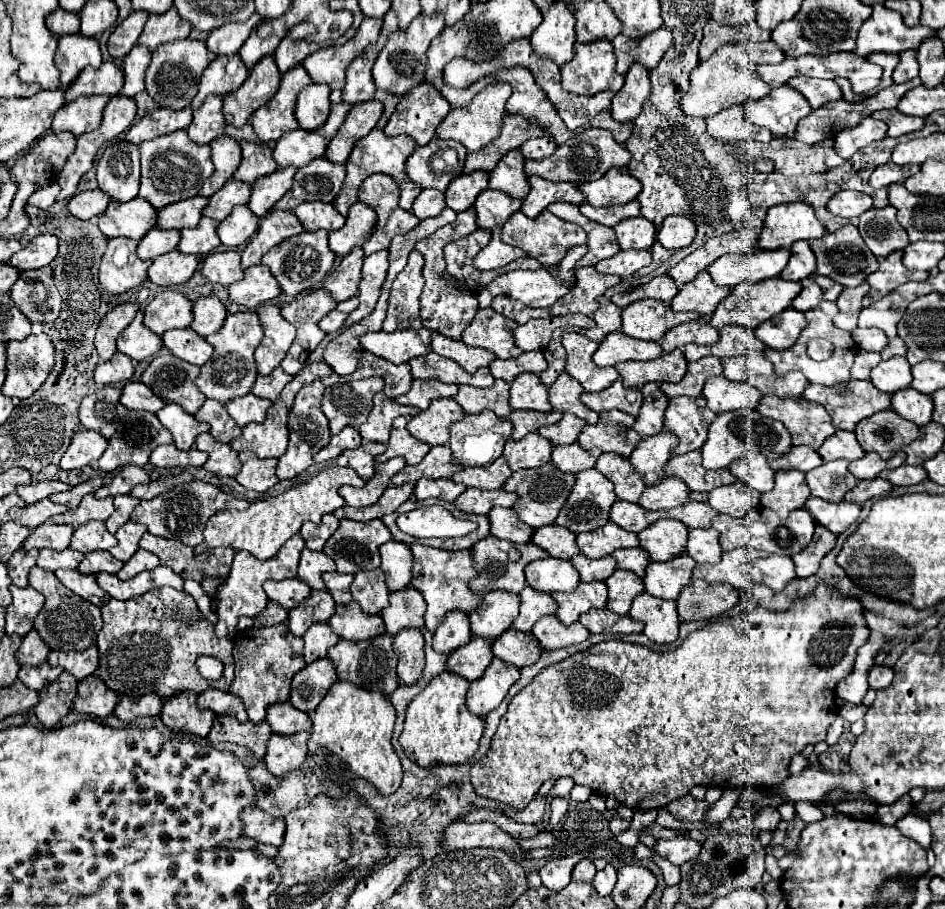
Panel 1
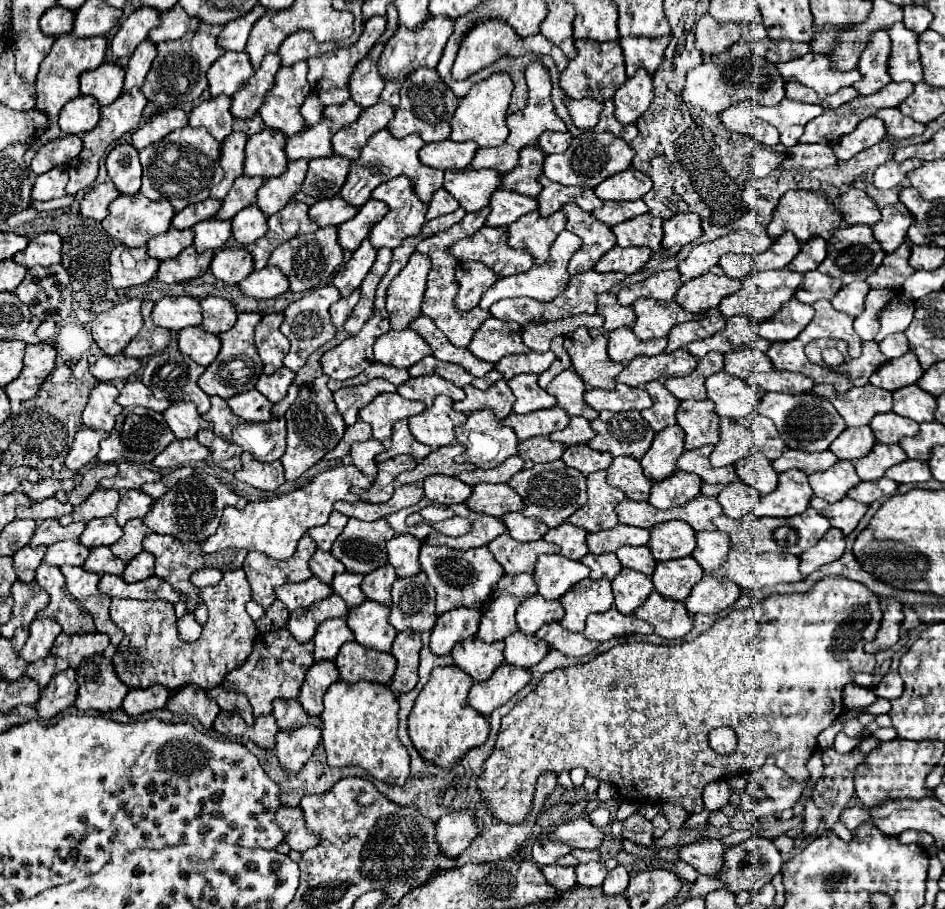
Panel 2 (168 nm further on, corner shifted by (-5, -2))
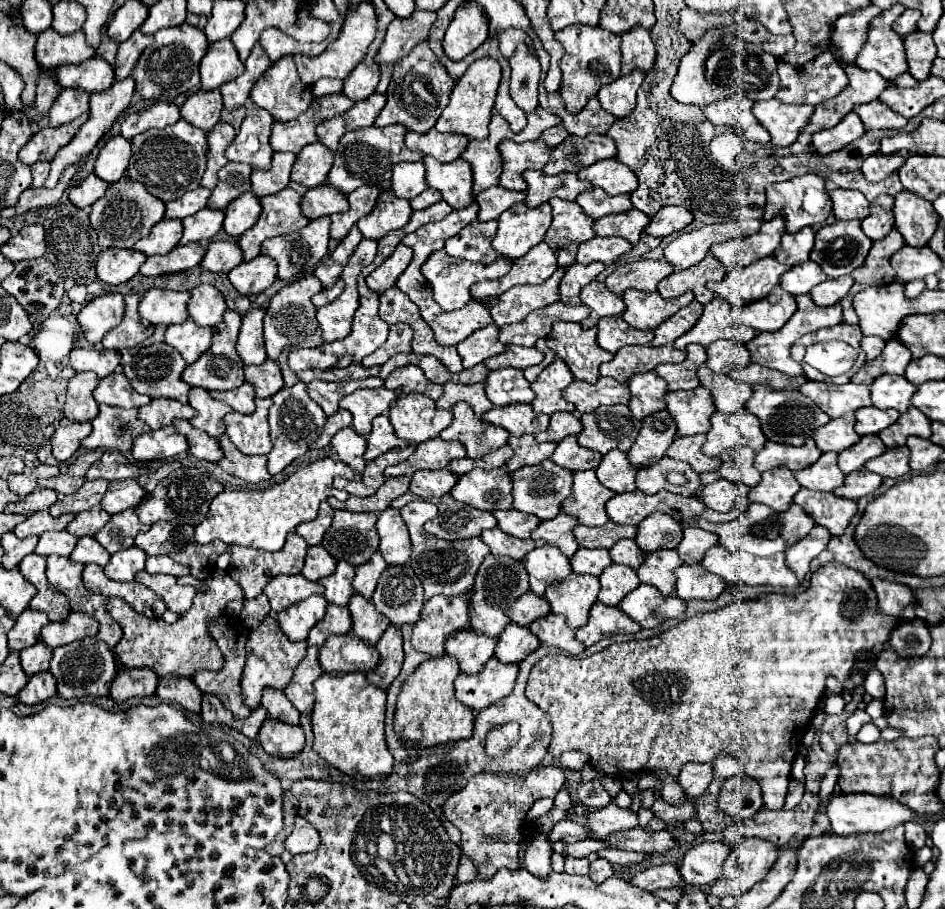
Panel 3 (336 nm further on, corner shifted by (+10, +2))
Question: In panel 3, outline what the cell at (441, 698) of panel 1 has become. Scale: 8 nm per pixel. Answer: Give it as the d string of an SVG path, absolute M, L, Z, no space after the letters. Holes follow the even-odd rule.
M450 655L432 657L404 681L396 701L394 731L410 747L434 747L440 743L468 739L474 727L474 711L454 697L454 679L458 677L458 661Z

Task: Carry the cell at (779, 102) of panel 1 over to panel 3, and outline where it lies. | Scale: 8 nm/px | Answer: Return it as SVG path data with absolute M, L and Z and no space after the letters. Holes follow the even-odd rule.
M778 99L758 101L752 109L754 117L766 127L774 147L792 145L804 125L808 125L814 107L812 105L786 105Z

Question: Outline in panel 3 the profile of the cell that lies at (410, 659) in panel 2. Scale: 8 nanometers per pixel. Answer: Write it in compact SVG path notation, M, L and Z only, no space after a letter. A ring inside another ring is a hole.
M390 625L384 635L380 637L380 641L376 643L376 649L380 653L380 663L374 671L366 673L368 681L374 687L380 689L388 689L388 685L396 679L396 675L402 669L402 637L400 637L400 629Z

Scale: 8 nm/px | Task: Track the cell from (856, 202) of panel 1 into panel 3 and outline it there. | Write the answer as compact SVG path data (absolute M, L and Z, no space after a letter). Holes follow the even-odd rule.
M834 189L830 191L830 199L832 199L832 213L840 221L868 217L868 201L860 191Z

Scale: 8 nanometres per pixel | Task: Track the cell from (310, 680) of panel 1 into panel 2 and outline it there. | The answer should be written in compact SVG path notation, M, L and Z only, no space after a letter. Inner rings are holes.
M317 661L301 685L299 703L309 715L319 715L323 711L323 695L329 685L339 681L339 671L333 661Z

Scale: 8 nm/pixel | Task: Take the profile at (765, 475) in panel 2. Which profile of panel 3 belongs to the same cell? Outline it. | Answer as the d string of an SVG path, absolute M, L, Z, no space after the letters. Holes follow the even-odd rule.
M748 447L738 449L726 449L720 453L722 465L720 475L728 481L744 483L748 487L754 487L760 481L760 471L754 467L754 451Z

